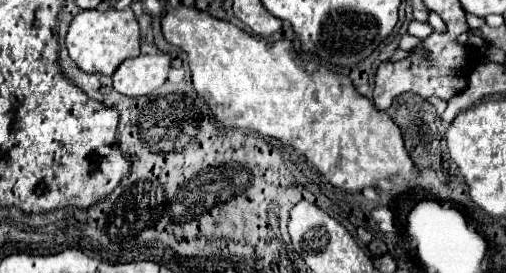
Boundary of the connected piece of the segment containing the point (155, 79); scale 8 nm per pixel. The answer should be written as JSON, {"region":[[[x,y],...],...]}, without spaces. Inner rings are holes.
{"region":[[[167,53],[125,59],[113,73],[113,89],[127,97],[149,95],[167,81],[169,67],[171,55]]]}

